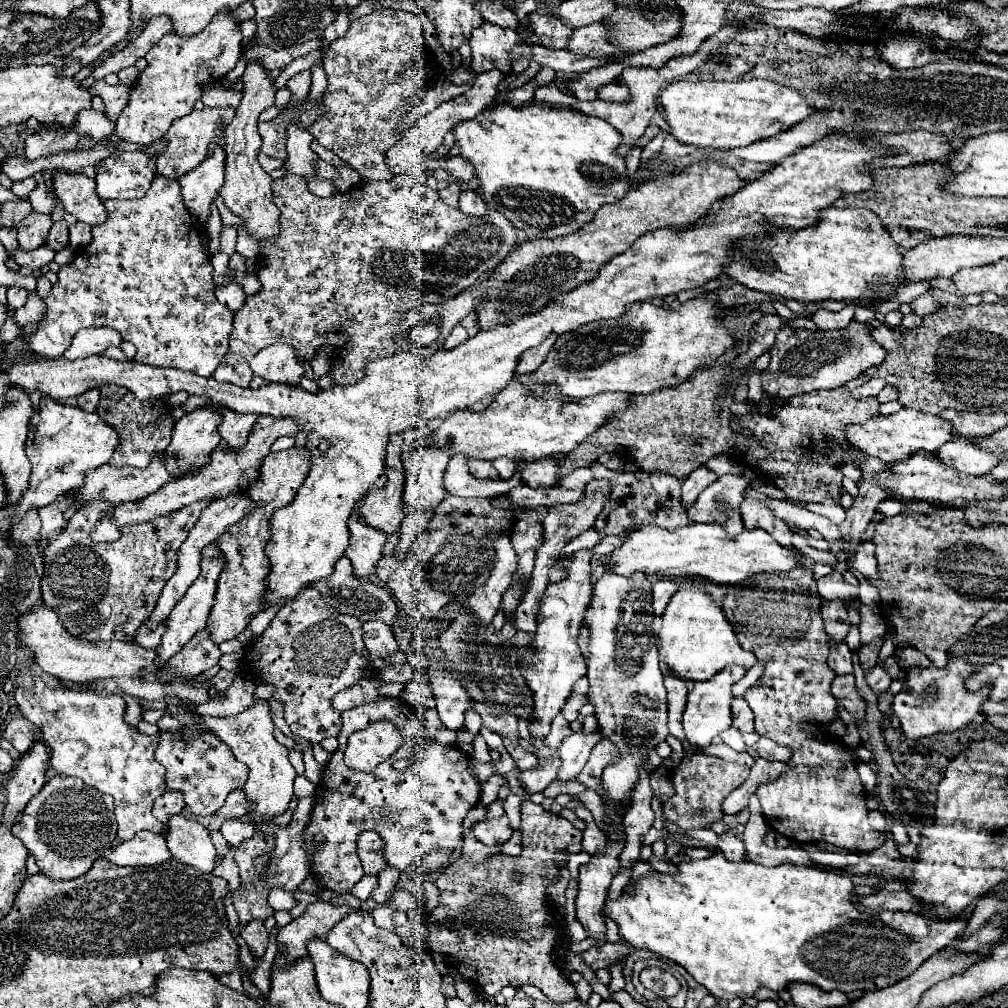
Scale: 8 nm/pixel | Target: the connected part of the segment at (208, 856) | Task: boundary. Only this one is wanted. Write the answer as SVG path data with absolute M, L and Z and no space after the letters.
M173 814L167 824L165 840L173 858L203 872L213 872L217 852L207 828L203 828L199 822L183 814Z

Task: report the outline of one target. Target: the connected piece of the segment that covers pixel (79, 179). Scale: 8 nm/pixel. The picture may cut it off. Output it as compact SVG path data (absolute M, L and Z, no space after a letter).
M55 172L53 192L61 200L63 208L81 222L91 226L107 220L107 210L95 194L95 180L79 172Z

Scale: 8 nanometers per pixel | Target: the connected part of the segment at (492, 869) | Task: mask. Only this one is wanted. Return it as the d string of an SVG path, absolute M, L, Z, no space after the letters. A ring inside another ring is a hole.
M525 800L521 804L521 856L503 856L495 854L483 862L473 864L467 858L455 858L453 864L449 864L439 878L435 880L435 886L441 890L441 902L439 906L429 914L431 928L427 930L427 944L429 950L435 954L441 954L449 966L461 974L477 992L483 992L487 996L495 996L501 992L503 986L523 986L533 984L541 988L551 1000L555 1002L567 1002L575 1000L577 992L575 986L565 978L563 970L557 966L553 948L559 938L559 932L563 930L563 922L557 918L557 914L549 914L549 898L547 898L547 886L557 882L561 878L561 870L555 864L555 856L563 852L571 842L579 842L581 834L579 830L571 830L573 824L565 820L559 814L545 812L539 804L533 804L531 800ZM515 872L519 872L519 880L515 878Z

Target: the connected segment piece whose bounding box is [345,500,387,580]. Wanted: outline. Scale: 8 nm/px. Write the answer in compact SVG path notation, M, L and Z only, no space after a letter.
M363 500L357 504L355 512L349 518L349 546L345 550L345 556L351 560L353 568L355 568L355 576L367 578L369 574L375 572L375 564L381 558L383 546L387 542L387 534L383 534L381 530L369 526L363 522L363 518L359 518L359 506L363 504Z

